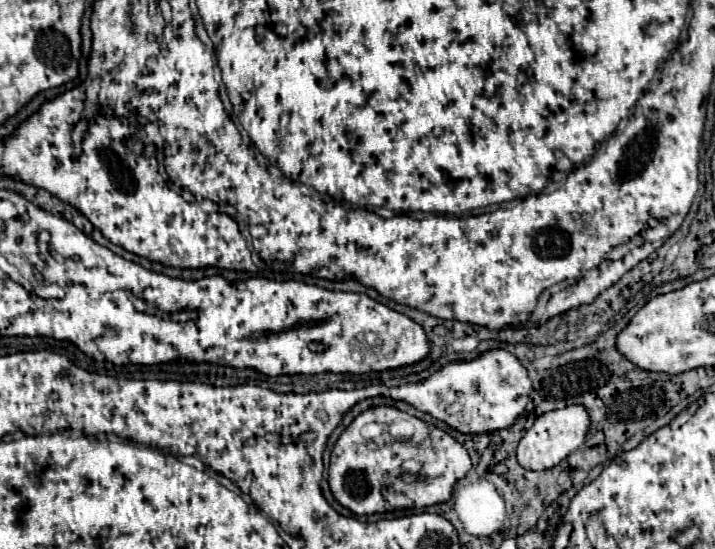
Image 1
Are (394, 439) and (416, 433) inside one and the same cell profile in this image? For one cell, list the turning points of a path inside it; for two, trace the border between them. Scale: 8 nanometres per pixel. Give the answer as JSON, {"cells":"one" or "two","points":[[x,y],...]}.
{"cells":"one","points":[[414,422]]}

